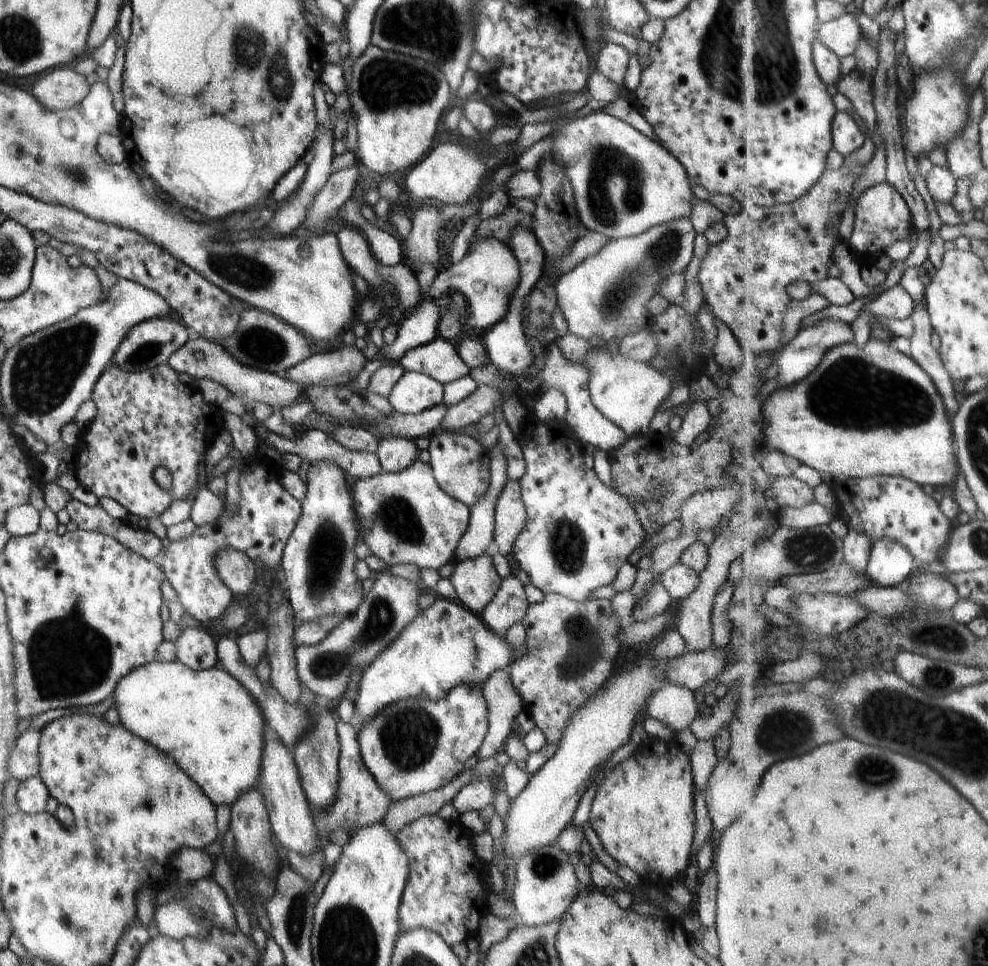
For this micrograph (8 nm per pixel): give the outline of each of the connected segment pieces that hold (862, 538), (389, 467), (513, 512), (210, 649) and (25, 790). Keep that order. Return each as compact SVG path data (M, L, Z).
M851 528L845 536L844 563L850 564L856 572L867 574L870 564L873 547L875 546L874 538L864 534L864 530L854 530Z
M387 436L380 438L375 454L384 471L394 473L409 468L418 459L420 451L412 439Z
M508 479L495 504L494 541L502 556L508 558L512 555L524 522L526 510L521 500L520 486L517 480Z
M200 625L187 627L175 640L177 660L192 670L203 671L219 666L217 660L217 643Z
M38 774L21 781L16 792L16 809L29 815L43 813L50 798L44 781Z

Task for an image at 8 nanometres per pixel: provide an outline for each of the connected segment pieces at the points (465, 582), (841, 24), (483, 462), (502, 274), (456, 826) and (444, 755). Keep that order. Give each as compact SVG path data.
M486 552L482 556L470 558L470 560L455 561L454 566L455 572L449 580L456 589L457 601L462 606L466 606L470 612L479 616L498 593L503 578L496 571L492 556Z
M852 13L821 23L820 30L822 42L841 59L854 56L863 39L862 28Z
M437 430L429 435L430 453L429 466L432 468L436 483L446 494L456 498L459 502L464 502L470 507L474 502L478 502L490 483L490 452L482 444L478 443L474 437L458 434L456 431Z
M473 235L463 258L446 270L450 286L465 297L470 307L468 325L474 330L486 332L507 316L508 296L510 292L514 292L514 289L518 289L518 282L520 282L518 264L516 255L502 241L497 238L478 238Z
M440 815L422 816L396 832L396 840L400 842L400 846L404 846L404 852L408 854L408 864L410 864L408 882L402 892L399 908L399 934L416 930L416 928L432 930L451 948L455 944L467 944L470 938L478 937L480 920L490 916L488 896L493 889L489 888L487 876L494 871L492 864L478 858L473 837L473 832L456 817L446 819Z
M462 684L462 686L452 688L448 692L448 696L441 700L435 700L434 698L404 698L404 700L398 700L398 702L394 702L394 704L390 704L390 706L386 706L383 710L380 710L372 720L362 722L360 733L357 735L362 761L368 773L374 778L376 785L380 786L380 788L388 794L390 800L397 802L419 796L420 794L439 790L446 786L450 780L453 780L456 776L460 776L460 774L466 770L464 764L466 764L472 756L477 755L488 730L488 706L486 706L486 700L484 700L484 696L482 696L482 687L483 686L476 686L476 684Z

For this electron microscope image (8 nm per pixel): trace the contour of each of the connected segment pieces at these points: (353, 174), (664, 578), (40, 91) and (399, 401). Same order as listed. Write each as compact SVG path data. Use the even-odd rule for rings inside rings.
M355 156L356 163L352 164L350 167L340 169L337 172L332 173L328 180L325 182L325 185L321 188L318 196L314 201L314 206L311 210L307 212L307 218L305 219L304 224L306 228L310 231L319 231L322 229L326 221L331 216L336 216L337 210L352 196L354 192L354 187L358 184L358 163L360 160Z
M681 562L661 575L661 584L675 602L690 597L700 586L700 574Z
M50 69L48 74L36 77L32 94L51 111L77 107L90 92L86 77L74 69Z
M405 371L387 400L395 412L419 414L443 403L444 386L426 374Z

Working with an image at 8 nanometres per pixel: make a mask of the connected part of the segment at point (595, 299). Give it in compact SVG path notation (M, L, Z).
M681 218L651 228L640 236L609 240L599 252L587 256L568 274L559 276L555 283L555 294L557 306L567 319L568 331L579 338L590 340L593 349L596 347L594 340L604 340L607 346L610 340L621 342L626 334L649 327L652 316L647 310L648 300L658 293L658 283L666 275L680 274L688 267L694 255L696 235L689 218Z

